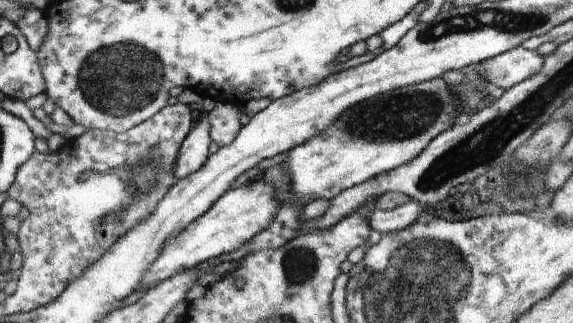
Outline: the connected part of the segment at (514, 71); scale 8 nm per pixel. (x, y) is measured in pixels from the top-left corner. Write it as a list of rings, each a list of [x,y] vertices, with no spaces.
[[[517,46],[505,53],[479,63],[479,75],[487,80],[489,85],[509,89],[532,75],[543,67],[544,56],[537,50]]]

